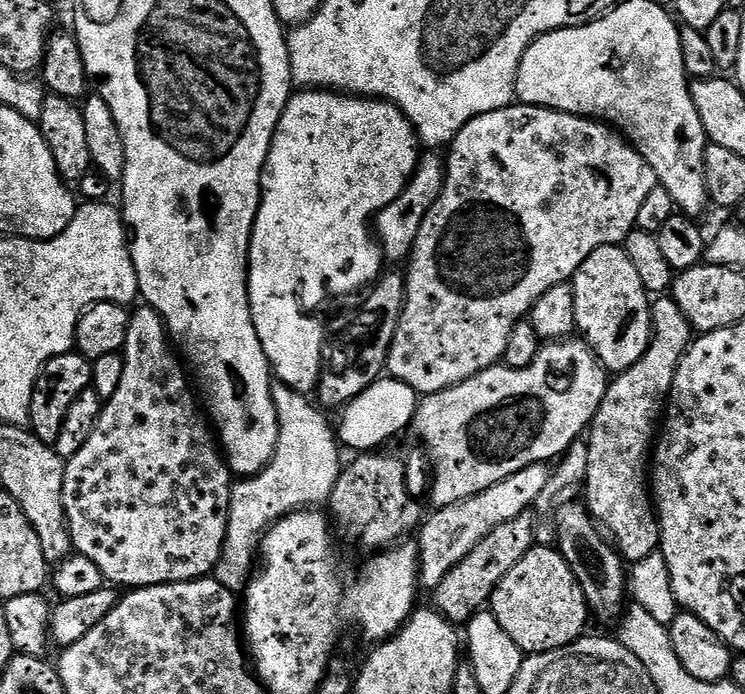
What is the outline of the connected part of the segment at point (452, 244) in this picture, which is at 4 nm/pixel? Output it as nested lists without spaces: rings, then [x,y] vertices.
[[[519,102],[466,122],[466,126],[458,130],[458,134],[447,149],[442,194],[438,202],[430,206],[430,214],[426,214],[426,222],[422,222],[422,230],[418,230],[418,238],[406,264],[408,272],[406,271],[404,286],[404,309],[400,312],[400,325],[390,346],[387,375],[391,379],[406,382],[406,386],[413,388],[421,397],[426,397],[466,382],[478,373],[485,372],[487,368],[497,367],[504,359],[506,342],[510,342],[510,330],[514,330],[519,320],[525,319],[531,313],[534,302],[538,302],[538,298],[542,298],[542,294],[546,294],[550,286],[569,283],[582,266],[582,262],[586,262],[586,258],[594,254],[594,250],[598,250],[604,244],[623,245],[626,237],[636,228],[642,201],[650,195],[650,190],[657,186],[654,170],[640,157],[640,153],[631,143],[607,123],[572,116],[569,112],[555,112],[553,108],[539,108],[533,104]]]

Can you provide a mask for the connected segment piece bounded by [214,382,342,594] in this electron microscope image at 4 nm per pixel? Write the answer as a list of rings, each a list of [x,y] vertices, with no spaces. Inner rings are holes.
[[[273,383],[272,397],[280,427],[276,453],[257,476],[233,483],[226,538],[214,573],[215,580],[234,594],[239,593],[253,575],[252,559],[257,559],[265,532],[292,512],[315,509],[323,500],[325,503],[331,497],[342,471],[342,448],[333,421],[331,424],[323,416],[325,413],[308,401],[307,395],[295,392],[285,384]]]

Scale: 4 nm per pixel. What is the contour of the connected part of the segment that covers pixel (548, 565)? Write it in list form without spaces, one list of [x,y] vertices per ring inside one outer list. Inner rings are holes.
[[[552,546],[532,548],[526,554],[526,558],[522,558],[522,562],[518,562],[518,566],[514,566],[514,570],[510,570],[510,574],[502,578],[502,582],[498,582],[498,586],[492,592],[490,611],[498,626],[502,626],[506,634],[510,634],[514,646],[518,646],[521,652],[534,656],[550,650],[558,650],[562,646],[570,646],[579,640],[585,635],[587,628],[584,627],[588,624],[588,616],[590,617],[584,591],[578,578],[574,578],[574,570],[570,570],[566,558]]]

